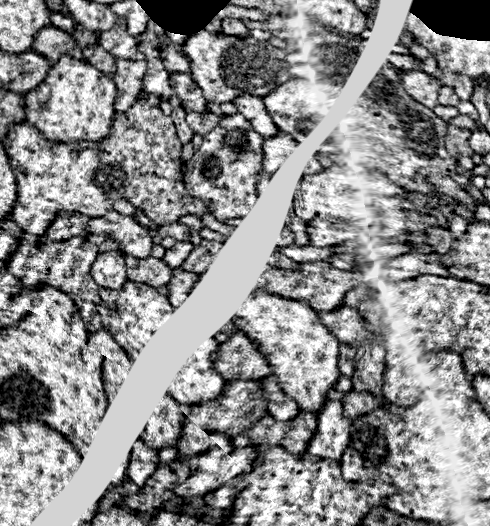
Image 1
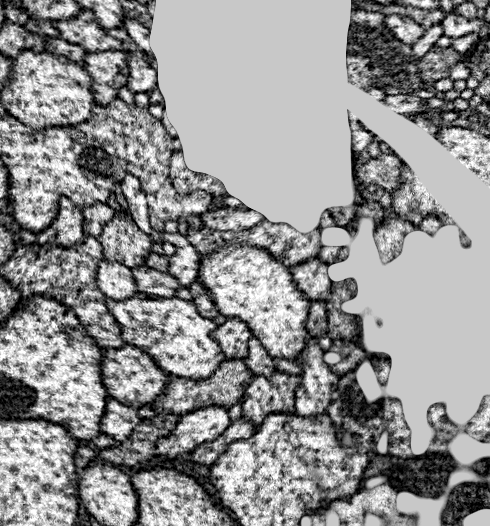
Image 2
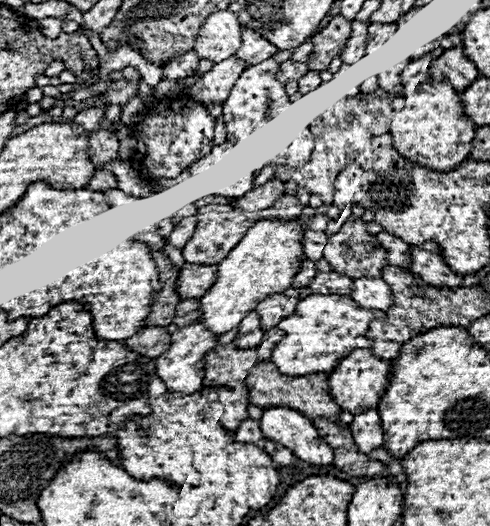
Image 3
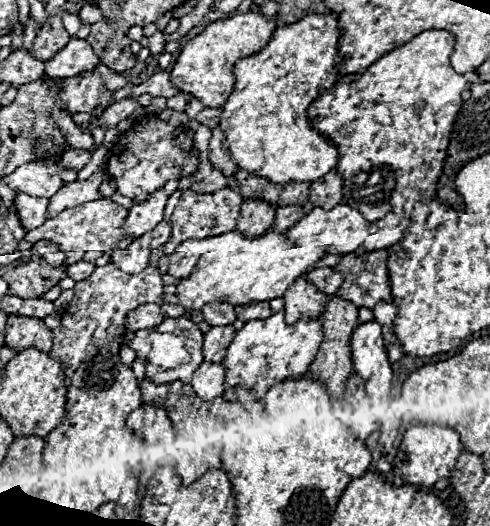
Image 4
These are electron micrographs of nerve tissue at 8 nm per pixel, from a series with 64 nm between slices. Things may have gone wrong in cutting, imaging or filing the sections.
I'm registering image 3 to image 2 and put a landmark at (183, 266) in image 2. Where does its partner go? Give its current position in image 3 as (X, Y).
(310, 239)

